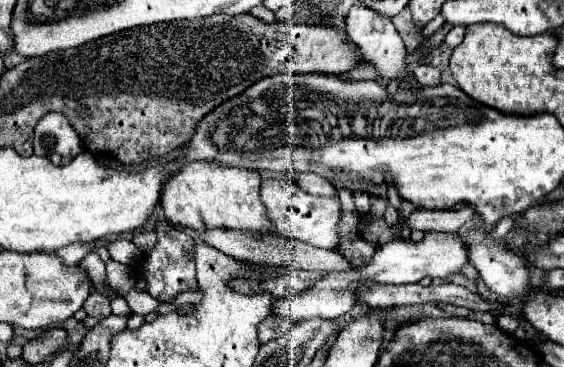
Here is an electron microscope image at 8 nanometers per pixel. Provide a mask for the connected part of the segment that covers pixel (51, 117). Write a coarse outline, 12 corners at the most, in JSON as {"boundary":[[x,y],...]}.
{"boundary":[[60,112],[34,128],[34,154],[76,156],[82,140]]}

